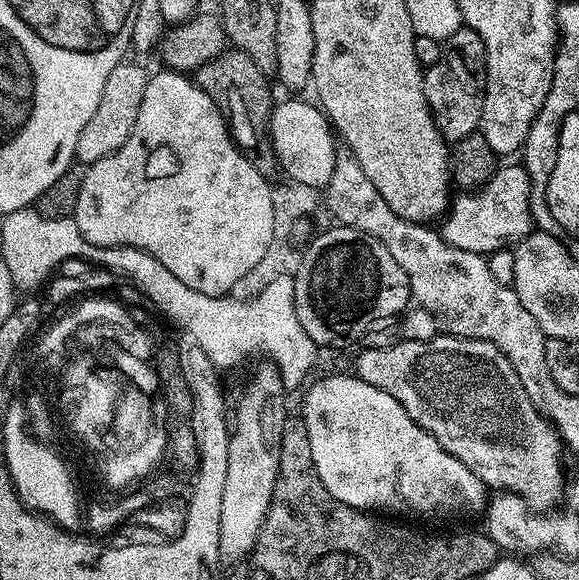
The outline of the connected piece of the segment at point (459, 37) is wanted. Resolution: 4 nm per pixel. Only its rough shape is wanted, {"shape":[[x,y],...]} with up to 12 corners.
{"shape":[[466,23],[428,70],[438,123],[453,139],[480,133],[488,44]]}

